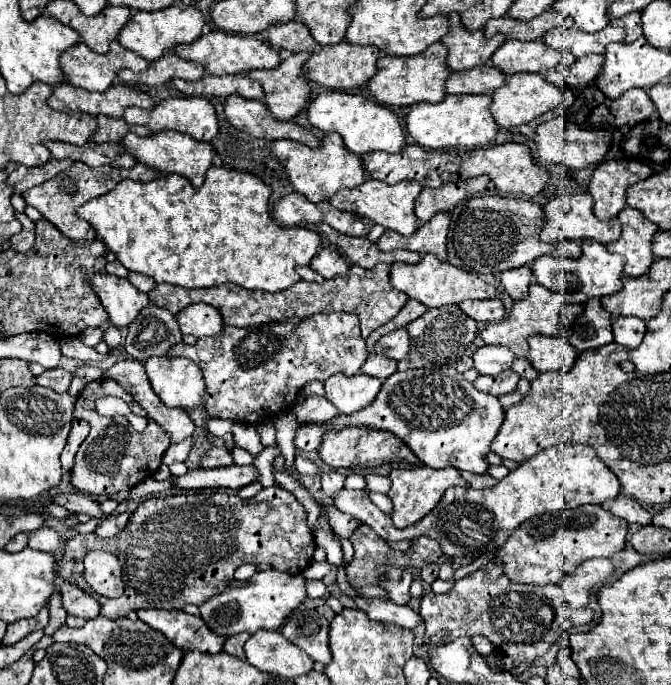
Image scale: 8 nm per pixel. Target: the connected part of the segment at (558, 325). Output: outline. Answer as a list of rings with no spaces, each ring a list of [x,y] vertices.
[[[532,284],[530,286],[530,294],[528,298],[514,302],[510,316],[506,316],[502,322],[496,324],[488,324],[486,328],[482,328],[478,332],[478,336],[486,342],[486,344],[500,344],[500,346],[508,346],[518,358],[526,358],[526,346],[528,346],[528,338],[534,334],[542,334],[542,336],[560,336],[560,338],[568,338],[572,334],[571,326],[576,318],[582,314],[584,305],[573,304],[567,308],[567,313],[562,315],[564,310],[563,298],[561,294],[550,292],[548,288],[542,288],[540,284]]]

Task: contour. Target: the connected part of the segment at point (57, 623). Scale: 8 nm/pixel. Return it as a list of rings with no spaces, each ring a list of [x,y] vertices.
[[[54,592],[54,594],[52,594],[48,608],[50,608],[50,620],[48,620],[48,626],[44,628],[44,634],[52,636],[54,630],[60,628],[60,626],[66,622],[66,616],[68,616],[66,610],[62,608],[62,594],[60,594],[60,592]]]

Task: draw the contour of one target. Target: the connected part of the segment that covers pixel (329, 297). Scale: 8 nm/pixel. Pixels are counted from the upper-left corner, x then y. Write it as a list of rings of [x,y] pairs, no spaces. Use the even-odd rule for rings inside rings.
[[[376,264],[370,270],[352,266],[348,276],[324,280],[322,284],[298,280],[294,286],[286,288],[286,292],[278,292],[278,294],[270,294],[270,292],[262,292],[262,290],[246,290],[246,288],[238,288],[236,284],[222,284],[222,286],[200,288],[200,290],[188,290],[188,288],[180,288],[180,286],[172,286],[172,284],[156,284],[148,292],[148,296],[154,304],[170,310],[172,314],[178,314],[182,308],[186,308],[194,302],[210,304],[220,310],[226,326],[256,326],[256,324],[264,324],[264,322],[288,320],[292,316],[308,318],[318,312],[350,312],[350,314],[358,316],[364,339],[368,338],[376,328],[386,324],[388,320],[392,320],[396,316],[396,312],[402,310],[402,306],[408,302],[408,296],[404,292],[398,292],[396,288],[392,288],[388,264]]]

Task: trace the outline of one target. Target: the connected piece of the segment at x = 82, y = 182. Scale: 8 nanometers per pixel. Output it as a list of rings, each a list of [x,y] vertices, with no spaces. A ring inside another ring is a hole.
[[[74,162],[74,166],[70,170],[60,172],[56,178],[48,180],[46,184],[40,184],[36,188],[26,190],[22,194],[22,198],[26,200],[26,204],[34,206],[46,220],[50,220],[64,236],[68,236],[72,240],[92,240],[92,238],[96,238],[96,232],[94,232],[94,228],[90,228],[90,224],[78,220],[76,208],[82,206],[82,204],[86,204],[88,200],[92,200],[96,196],[102,196],[102,194],[114,190],[116,182],[120,182],[124,178],[138,180],[138,182],[150,182],[150,180],[156,180],[158,174],[152,168],[146,168],[140,162],[134,168],[130,168],[130,170],[116,170],[114,166],[90,168],[90,166],[82,164],[82,162]]]

